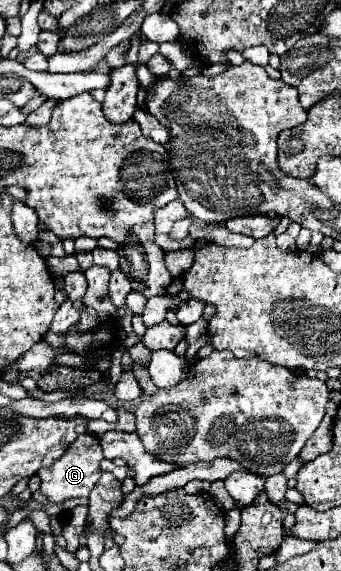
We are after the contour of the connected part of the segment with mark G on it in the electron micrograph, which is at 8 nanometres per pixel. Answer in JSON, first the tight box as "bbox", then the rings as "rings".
{"bbox":[39,433,103,503],"rings":[[[91,433],[79,435],[79,439],[73,441],[73,445],[65,451],[65,455],[55,461],[51,467],[47,469],[39,469],[39,477],[41,477],[41,487],[39,491],[49,499],[49,503],[63,503],[67,499],[73,497],[87,497],[89,491],[95,487],[95,483],[101,479],[101,461],[103,461],[103,451],[99,445],[99,439]]]}

